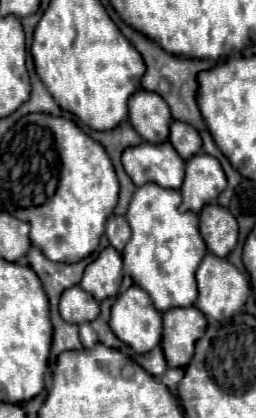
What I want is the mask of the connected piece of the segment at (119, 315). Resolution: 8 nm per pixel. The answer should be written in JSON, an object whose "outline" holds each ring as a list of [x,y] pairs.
{"outline":[[[131,286],[117,296],[109,326],[135,352],[149,352],[161,342],[161,312],[155,310],[149,294],[139,286]]]}

